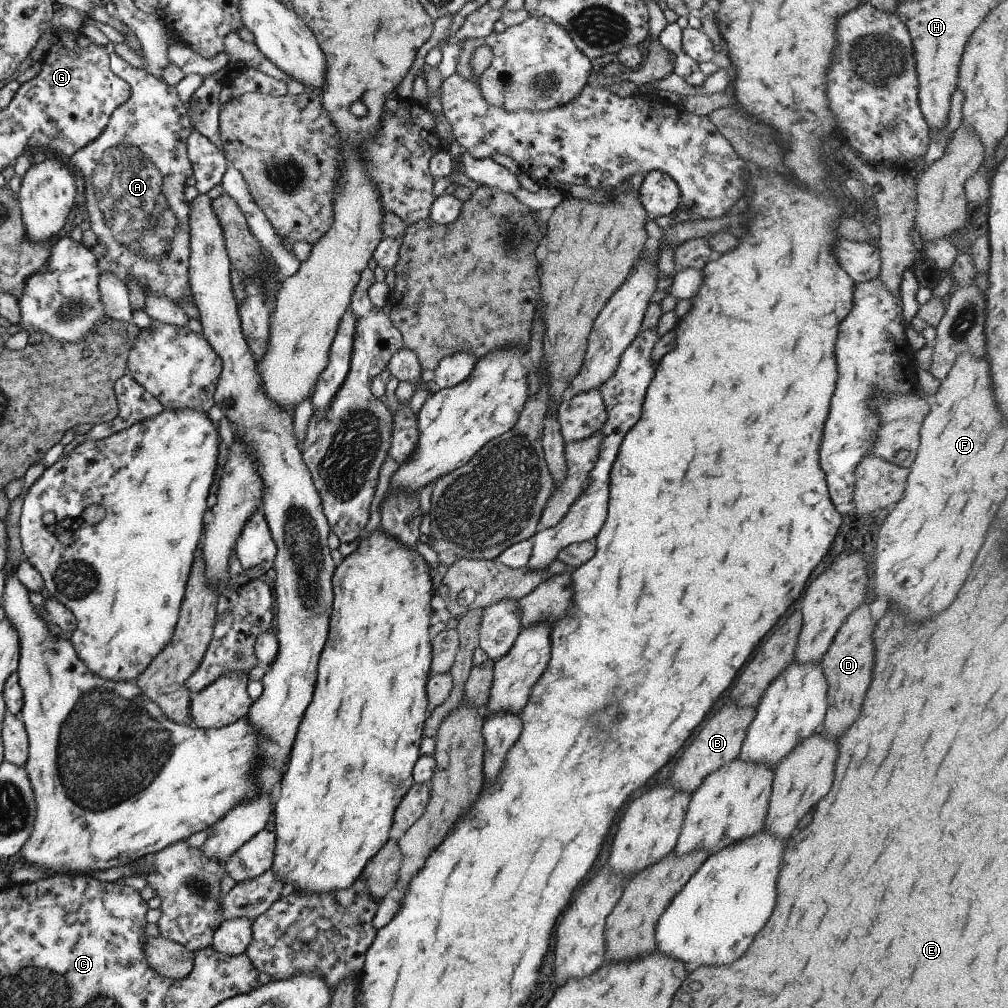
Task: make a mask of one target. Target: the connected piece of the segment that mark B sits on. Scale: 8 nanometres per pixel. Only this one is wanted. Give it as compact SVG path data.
M727 706L727 708L721 708L717 714L713 714L711 718L707 718L705 720L707 724L703 724L699 728L697 736L689 742L689 746L683 750L683 754L675 762L675 768L671 770L673 772L671 786L679 788L680 792L688 793L691 796L697 788L700 788L702 781L710 773L737 759L747 728L755 717L755 712L755 708Z

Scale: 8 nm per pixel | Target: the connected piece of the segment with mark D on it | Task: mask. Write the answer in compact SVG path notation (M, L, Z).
M864 600L857 608L853 608L853 612L849 612L849 616L843 620L843 624L835 632L827 652L820 659L827 686L827 714L825 714L825 722L823 722L823 734L829 738L839 738L859 716L859 708L861 708L863 696L865 696L869 680L871 680L871 660L873 660L871 628L873 628L873 620L867 600Z

